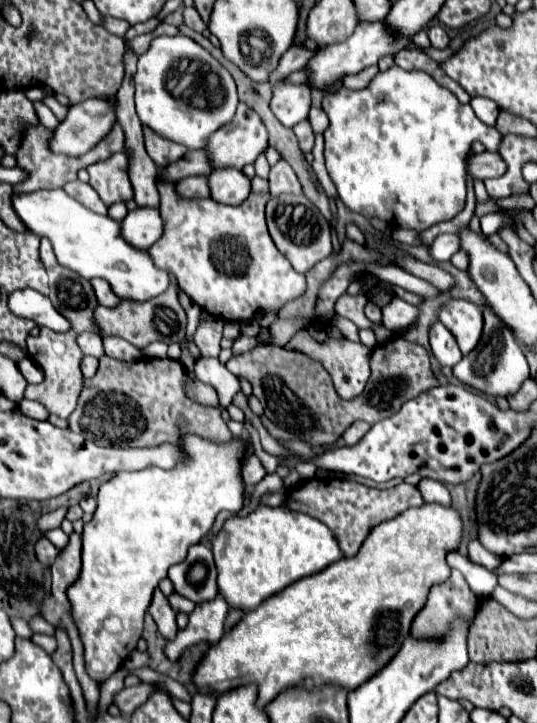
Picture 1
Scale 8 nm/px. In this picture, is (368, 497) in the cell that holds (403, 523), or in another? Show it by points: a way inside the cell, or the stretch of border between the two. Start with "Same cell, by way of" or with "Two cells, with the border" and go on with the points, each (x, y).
Two cells, with the border (345, 557), (351, 558), (355, 556), (360, 551), (368, 534), (378, 524), (395, 518), (398, 514), (408, 510), (408, 508), (420, 507), (425, 503)

